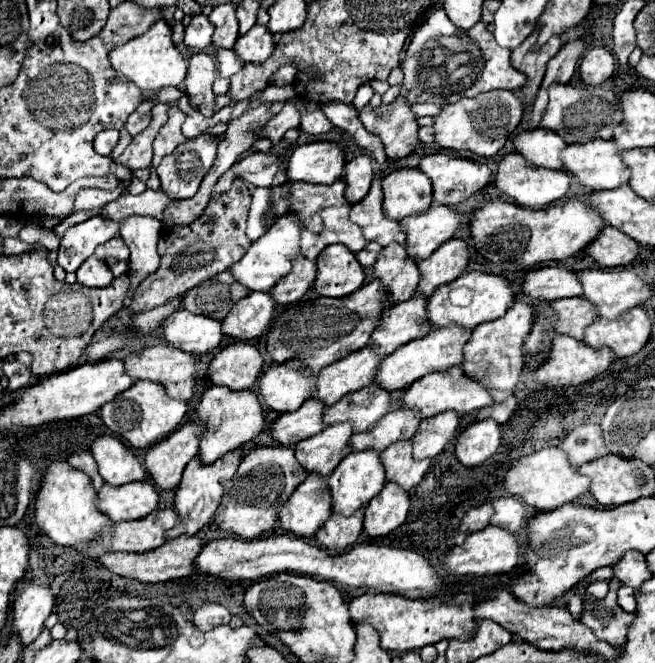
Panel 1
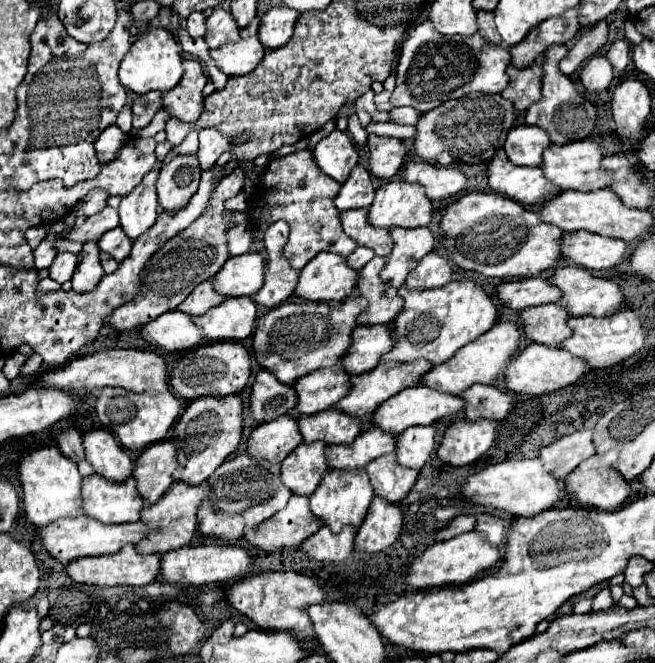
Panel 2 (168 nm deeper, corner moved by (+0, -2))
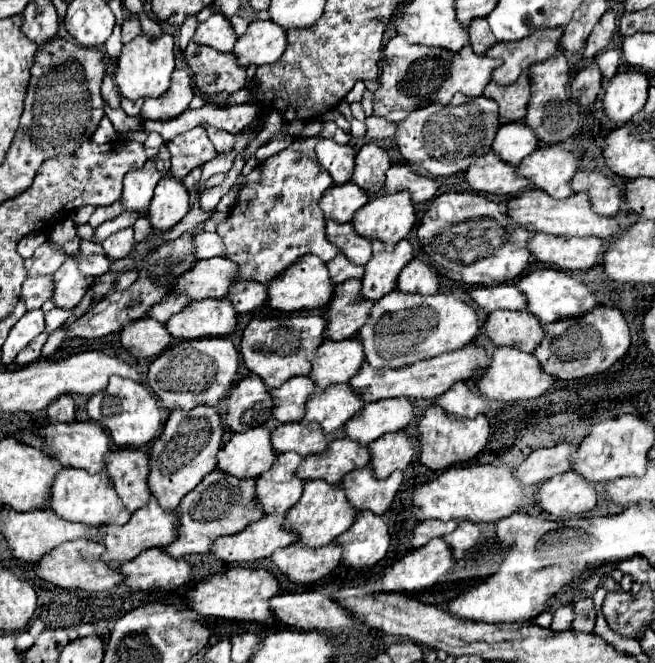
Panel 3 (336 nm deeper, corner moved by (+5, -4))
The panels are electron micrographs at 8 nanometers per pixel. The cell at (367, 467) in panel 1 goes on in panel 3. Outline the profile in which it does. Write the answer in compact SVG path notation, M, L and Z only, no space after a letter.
M313 480L313 482L305 482L303 496L299 498L299 502L293 508L289 508L281 526L289 532L297 532L299 542L303 546L321 548L321 546L333 542L345 530L349 530L355 520L355 514L357 512L353 512L353 508L349 508L349 502L345 500L345 492L341 492L339 484L327 484L325 480Z

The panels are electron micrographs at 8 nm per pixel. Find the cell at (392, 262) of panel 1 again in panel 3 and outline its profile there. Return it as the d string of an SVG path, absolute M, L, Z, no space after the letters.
M347 280L345 284L337 284L333 292L333 300L327 306L327 324L325 324L325 340L345 340L351 338L365 324L369 310L375 302L361 300L361 280Z

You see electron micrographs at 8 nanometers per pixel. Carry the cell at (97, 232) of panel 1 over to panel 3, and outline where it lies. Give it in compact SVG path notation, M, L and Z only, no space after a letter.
M37 276L37 278L27 278L23 288L21 288L21 294L19 294L19 300L25 302L25 308L27 312L29 310L35 310L35 308L41 308L45 300L51 298L51 284L53 284L53 276Z

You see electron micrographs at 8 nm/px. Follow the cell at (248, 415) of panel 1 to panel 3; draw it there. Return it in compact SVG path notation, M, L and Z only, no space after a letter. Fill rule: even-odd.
M197 406L189 412L171 412L169 420L165 422L163 432L153 442L149 450L149 476L147 486L151 494L157 498L161 508L175 510L181 498L193 490L209 472L215 470L217 452L221 448L223 438L223 424L215 408ZM165 450L169 450L165 456Z

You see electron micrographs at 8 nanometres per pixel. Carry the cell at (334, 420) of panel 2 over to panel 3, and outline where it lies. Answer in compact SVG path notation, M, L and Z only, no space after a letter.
M281 424L271 432L271 444L277 454L297 452L299 456L319 454L327 448L327 438L317 424Z

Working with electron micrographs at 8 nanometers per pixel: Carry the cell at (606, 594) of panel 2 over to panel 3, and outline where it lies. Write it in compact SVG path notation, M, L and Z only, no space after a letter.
M591 598L579 600L577 604L573 604L573 610L575 610L575 618L571 622L571 630L593 632L593 626L595 626L595 606L593 606L593 600Z

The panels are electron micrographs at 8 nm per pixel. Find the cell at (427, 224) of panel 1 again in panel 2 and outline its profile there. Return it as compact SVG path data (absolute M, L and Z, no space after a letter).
M392 226L390 234L394 238L394 250L388 256L386 268L382 270L382 280L400 288L408 272L434 250L434 238L430 228L400 228Z

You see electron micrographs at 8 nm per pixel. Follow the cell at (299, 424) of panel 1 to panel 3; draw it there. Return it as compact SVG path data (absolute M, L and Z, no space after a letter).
M257 426L231 436L231 440L219 450L217 468L237 478L257 478L271 468L275 458L277 454L271 448L271 432Z

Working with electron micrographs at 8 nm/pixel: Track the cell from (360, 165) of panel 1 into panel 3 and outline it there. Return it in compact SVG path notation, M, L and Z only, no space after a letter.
M353 182L341 184L341 186L331 186L319 200L319 208L323 210L327 220L333 222L351 222L353 214L369 202L369 196L361 192Z

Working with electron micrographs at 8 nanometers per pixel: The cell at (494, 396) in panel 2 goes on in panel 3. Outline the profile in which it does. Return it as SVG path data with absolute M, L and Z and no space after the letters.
M457 382L449 388L449 392L441 394L437 398L437 404L441 408L445 408L449 414L453 416L463 416L463 418L471 418L477 414L485 414L489 410L487 400L473 388L467 386L467 382Z

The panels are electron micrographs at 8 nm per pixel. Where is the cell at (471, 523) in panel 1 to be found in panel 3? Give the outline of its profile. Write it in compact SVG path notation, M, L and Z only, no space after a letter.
M425 520L421 524L417 524L413 528L413 534L411 534L411 546L413 548L421 548L423 544L427 544L431 538L439 538L439 536L445 536L449 532L453 532L457 528L457 522L455 520L449 520L449 522L443 522L443 520Z

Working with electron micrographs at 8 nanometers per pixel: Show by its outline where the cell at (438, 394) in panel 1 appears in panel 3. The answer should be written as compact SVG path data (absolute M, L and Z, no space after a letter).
M387 398L379 402L369 402L357 416L345 422L347 438L367 446L369 442L381 438L389 432L403 430L413 418L413 402L405 398Z

